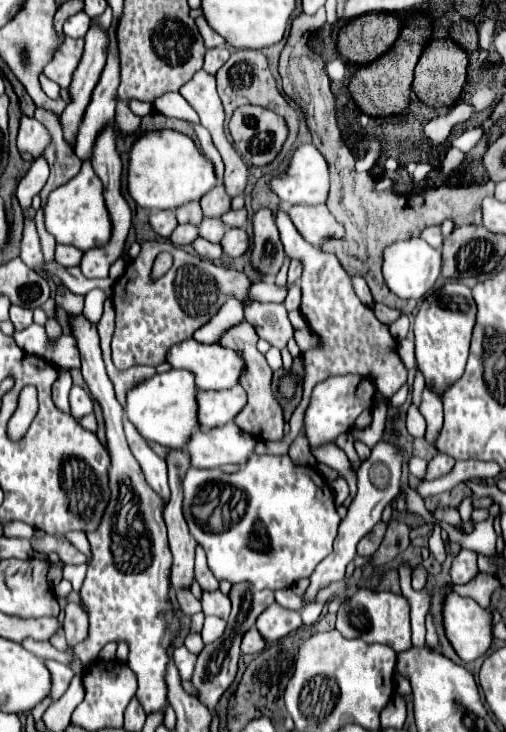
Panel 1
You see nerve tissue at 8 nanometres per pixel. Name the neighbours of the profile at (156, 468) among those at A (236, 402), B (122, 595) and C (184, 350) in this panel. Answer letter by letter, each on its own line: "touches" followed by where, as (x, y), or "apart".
A: apart
B: touches (138, 463)
C: apart

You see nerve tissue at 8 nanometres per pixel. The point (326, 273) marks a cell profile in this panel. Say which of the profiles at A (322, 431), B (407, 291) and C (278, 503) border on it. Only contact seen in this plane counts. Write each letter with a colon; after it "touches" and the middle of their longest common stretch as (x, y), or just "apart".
A: touches (338, 375)
B: apart
C: touches (270, 454)

